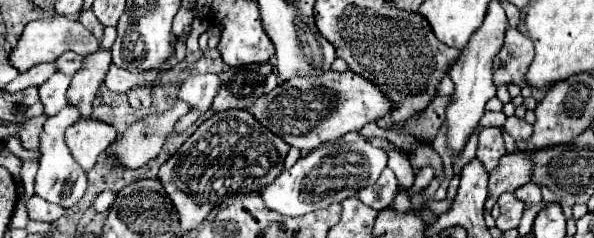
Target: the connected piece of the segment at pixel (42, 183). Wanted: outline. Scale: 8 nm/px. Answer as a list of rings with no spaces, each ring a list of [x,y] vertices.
[[[66,105],[58,115],[48,117],[48,121],[44,123],[44,131],[40,135],[40,169],[36,173],[36,195],[40,195],[46,201],[52,201],[56,205],[62,207],[72,207],[74,203],[78,203],[82,199],[82,195],[86,193],[86,173],[80,169],[80,165],[72,159],[66,143],[64,143],[64,131],[66,127],[74,125],[80,119],[80,111],[76,109],[76,105]]]

